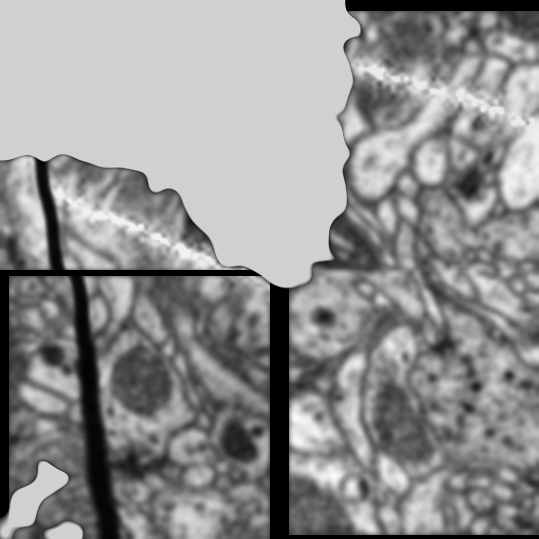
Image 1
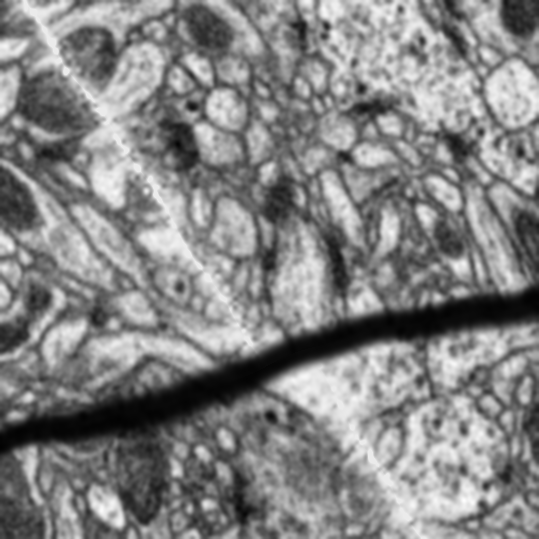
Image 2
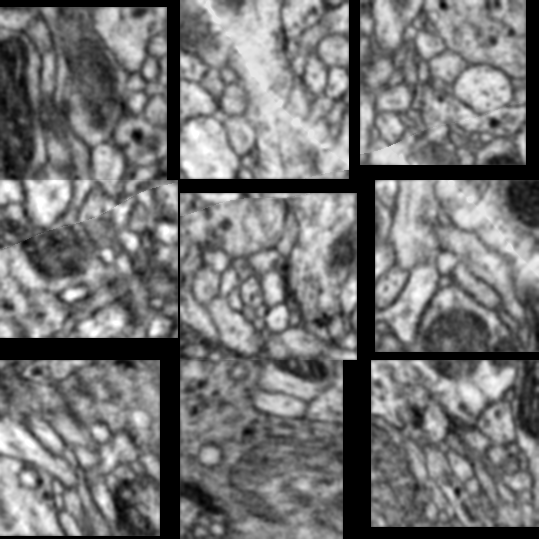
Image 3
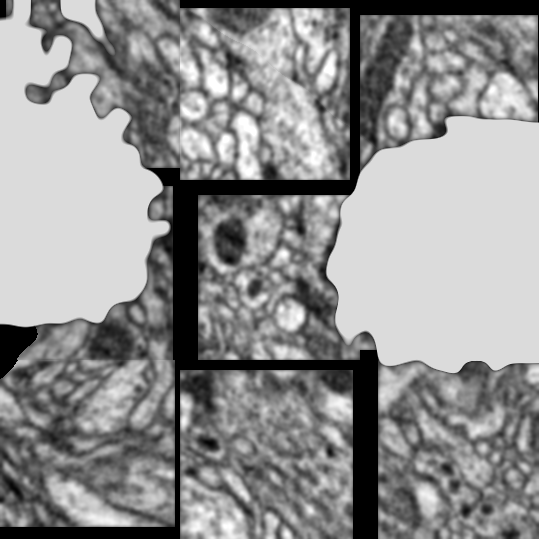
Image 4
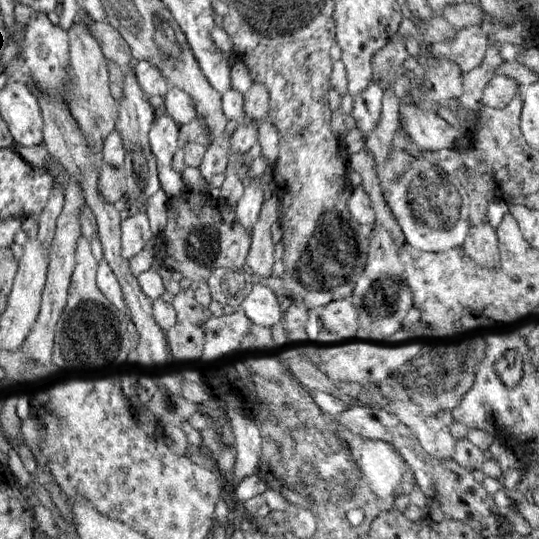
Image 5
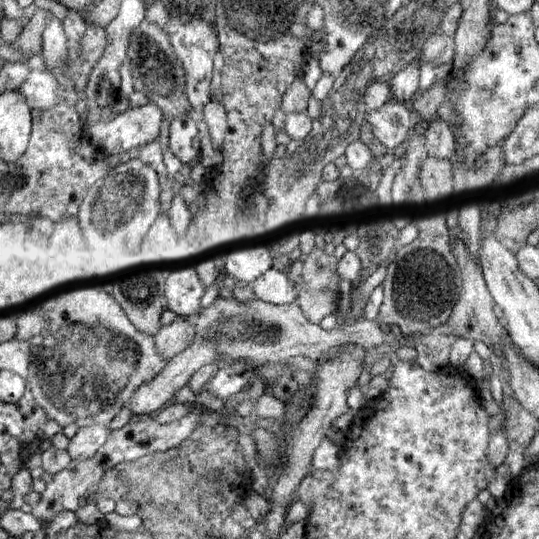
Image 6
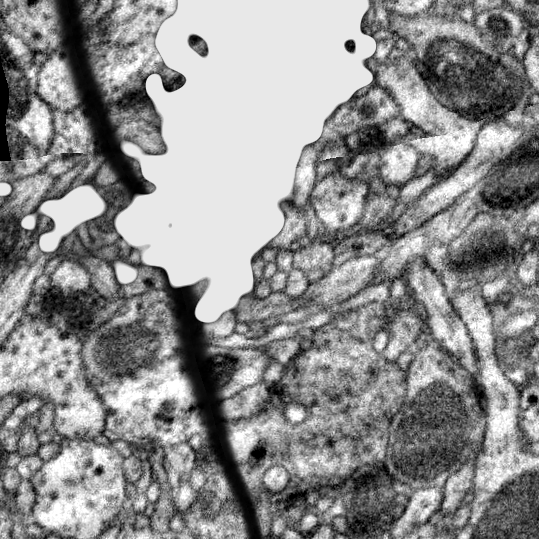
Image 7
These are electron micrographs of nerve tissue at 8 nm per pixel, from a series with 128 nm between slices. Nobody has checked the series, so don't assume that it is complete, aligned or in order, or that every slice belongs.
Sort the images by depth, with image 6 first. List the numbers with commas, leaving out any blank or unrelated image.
6, 5, 4, 3, 1, 7, 2

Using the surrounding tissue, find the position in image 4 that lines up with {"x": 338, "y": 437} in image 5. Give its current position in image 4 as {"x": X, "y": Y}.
{"x": 388, "y": 480}

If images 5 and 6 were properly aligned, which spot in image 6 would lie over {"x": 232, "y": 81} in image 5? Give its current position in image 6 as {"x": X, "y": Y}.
{"x": 324, "y": 80}

